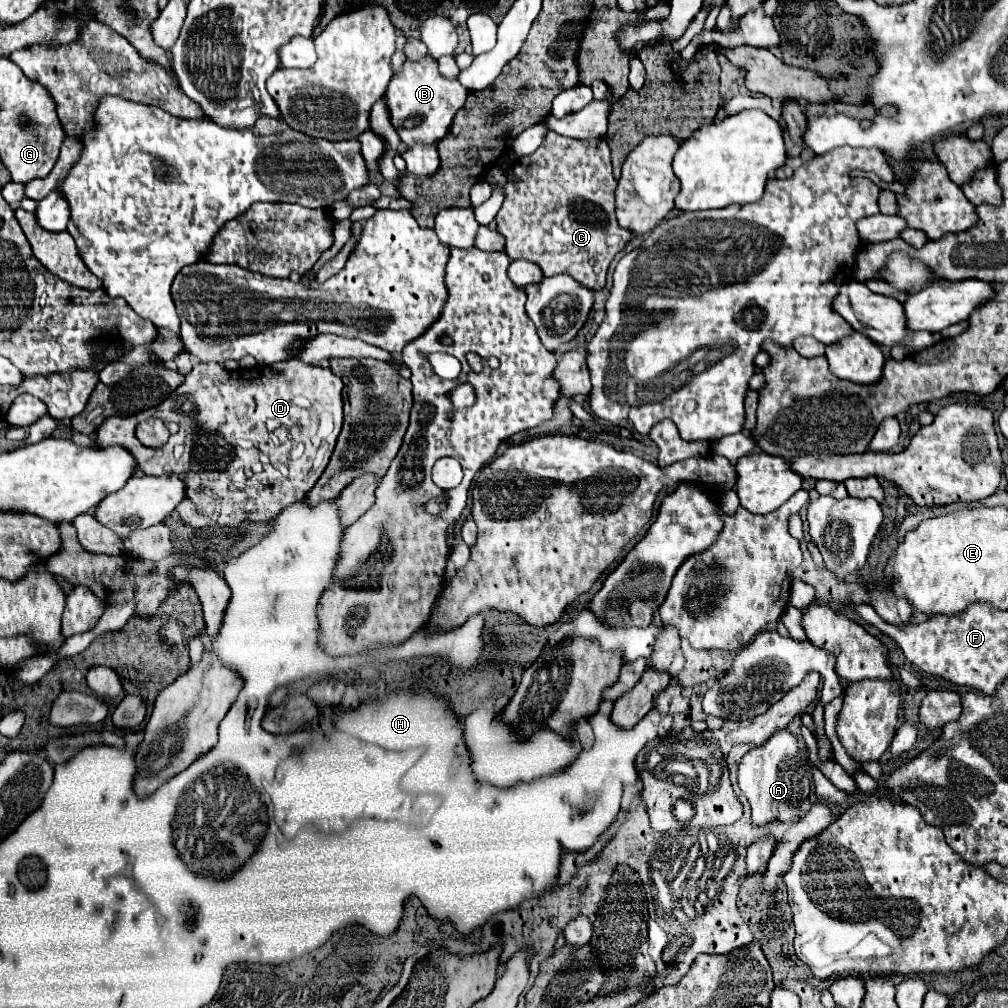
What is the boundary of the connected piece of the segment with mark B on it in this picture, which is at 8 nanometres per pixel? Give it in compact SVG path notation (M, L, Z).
M425 56L423 60L417 62L405 60L401 70L393 74L389 88L385 92L385 104L389 110L391 124L405 146L411 146L415 142L437 144L437 140L441 140L447 134L457 110L463 108L467 94L469 90L463 88L457 80L449 80L441 76L437 68L437 60Z

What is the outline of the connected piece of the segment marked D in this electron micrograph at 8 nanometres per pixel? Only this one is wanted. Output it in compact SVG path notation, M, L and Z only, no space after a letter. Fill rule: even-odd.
M301 360L277 362L271 366L257 364L255 368L225 370L219 364L193 364L193 370L185 376L185 382L163 402L159 408L151 408L131 418L105 420L97 434L97 444L121 444L137 460L143 474L163 476L177 474L187 484L187 498L179 504L177 512L181 520L193 528L203 526L239 526L243 520L269 522L283 508L299 502L315 486L323 474L343 422L343 382L323 366L303 364ZM147 418L161 418L165 422L177 422L179 432L169 438L161 448L147 448L135 436L135 426Z

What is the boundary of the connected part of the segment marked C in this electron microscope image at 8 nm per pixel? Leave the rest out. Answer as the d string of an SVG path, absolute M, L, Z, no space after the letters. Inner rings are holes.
M547 132L543 144L529 156L521 158L519 164L511 164L507 170L507 186L505 186L505 200L495 216L499 234L505 236L505 252L511 260L525 258L537 264L545 276L555 274L571 274L579 284L599 292L605 288L605 274L607 268L617 252L621 252L631 238L627 230L621 230L615 218L615 184L609 158L609 146L603 138L595 140L575 140L565 138L555 132ZM555 228L561 228L561 234L555 236ZM617 236L619 242L609 244L607 238Z

